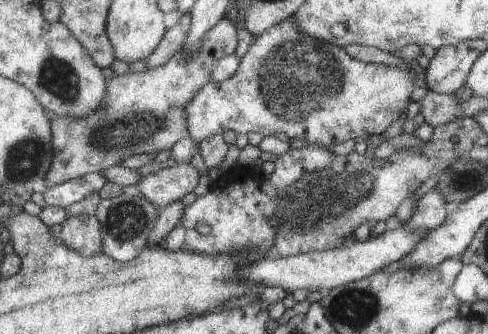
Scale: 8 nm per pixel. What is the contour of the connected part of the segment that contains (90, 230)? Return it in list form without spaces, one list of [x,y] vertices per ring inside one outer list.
[[[95,215],[67,216],[60,225],[59,241],[66,248],[85,257],[103,252],[100,224]]]

